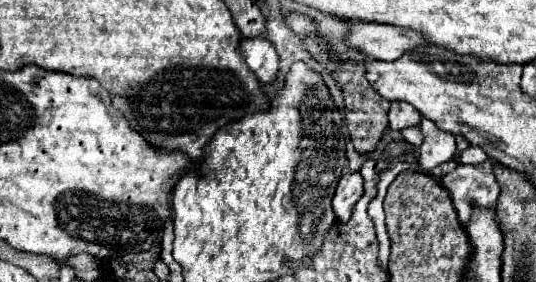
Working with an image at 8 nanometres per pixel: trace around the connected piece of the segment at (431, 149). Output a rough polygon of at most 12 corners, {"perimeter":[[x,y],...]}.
{"perimeter":[[421,120],[425,136],[419,146],[423,170],[447,162],[455,154],[455,136]]}

